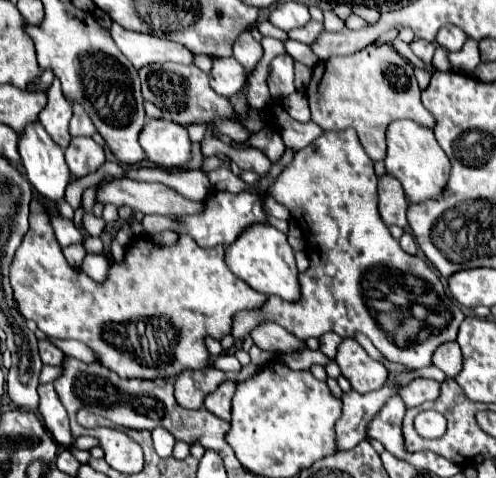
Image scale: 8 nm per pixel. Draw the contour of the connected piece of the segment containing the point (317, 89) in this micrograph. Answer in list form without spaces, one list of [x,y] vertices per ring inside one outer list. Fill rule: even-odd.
[[[367,45],[347,55],[317,61],[307,87],[311,119],[325,131],[343,131],[353,127],[373,161],[385,159],[386,131],[395,119],[411,119],[433,129],[435,119],[421,103],[421,89],[413,75],[413,65],[403,59],[391,45]]]

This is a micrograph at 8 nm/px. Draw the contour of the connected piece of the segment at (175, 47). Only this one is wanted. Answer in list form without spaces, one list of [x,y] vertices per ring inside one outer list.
[[[113,23],[109,29],[113,41],[117,47],[125,53],[125,57],[137,67],[145,67],[151,63],[183,63],[191,65],[195,61],[193,51],[185,51],[181,43],[173,43],[169,39],[159,39],[145,33],[135,33],[129,29],[123,29],[121,25]]]

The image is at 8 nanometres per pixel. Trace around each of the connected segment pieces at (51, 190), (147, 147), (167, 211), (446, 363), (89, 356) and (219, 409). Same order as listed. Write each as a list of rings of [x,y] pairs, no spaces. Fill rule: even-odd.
[[[39,121],[29,123],[29,127],[25,127],[25,131],[21,131],[21,135],[19,135],[19,155],[21,155],[21,165],[23,165],[23,171],[29,179],[29,183],[43,197],[53,199],[53,201],[61,201],[65,187],[71,179],[71,173],[69,173],[69,167],[63,159],[63,149],[47,135],[47,131],[43,129],[43,125]]]
[[[147,119],[139,143],[145,157],[163,169],[181,169],[191,159],[187,129],[169,119]]]
[[[121,177],[121,179],[111,179],[109,183],[101,183],[97,185],[97,191],[95,191],[95,201],[107,205],[115,205],[115,207],[131,207],[135,211],[141,211],[141,213],[157,213],[157,215],[187,215],[187,213],[197,213],[203,209],[203,203],[193,203],[185,197],[181,197],[179,193],[175,193],[173,189],[161,185],[161,183],[141,183],[141,181],[133,181],[133,179],[127,179],[127,177]]]
[[[443,343],[433,353],[433,365],[439,367],[447,377],[455,377],[461,371],[461,349],[453,343]]]
[[[51,339],[53,343],[57,343],[63,351],[67,351],[69,357],[75,357],[79,361],[85,361],[85,363],[93,363],[93,361],[99,361],[97,353],[87,347],[85,343],[79,343],[79,341],[57,341],[57,339]]]
[[[225,381],[221,383],[221,387],[217,387],[217,391],[209,393],[205,397],[205,407],[215,413],[217,417],[229,421],[229,413],[231,413],[231,397],[235,393],[235,381]]]

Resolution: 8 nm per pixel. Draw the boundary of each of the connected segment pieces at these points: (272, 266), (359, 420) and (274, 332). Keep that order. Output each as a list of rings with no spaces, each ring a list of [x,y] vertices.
[[[259,223],[239,233],[235,243],[225,247],[225,263],[239,279],[243,279],[255,291],[261,291],[265,295],[279,295],[287,301],[299,299],[297,267],[295,267],[293,249],[287,243],[287,235],[275,229],[273,225]]]
[[[387,381],[381,389],[373,393],[361,395],[351,391],[343,395],[343,417],[335,427],[339,451],[349,451],[361,439],[367,439],[369,423],[373,421],[377,411],[387,403],[387,399],[393,397],[397,391],[399,391],[397,383]]]
[[[261,323],[249,335],[259,349],[273,351],[273,353],[283,353],[285,355],[285,353],[293,353],[293,351],[305,347],[305,343],[301,343],[297,337],[289,335],[277,323]]]

